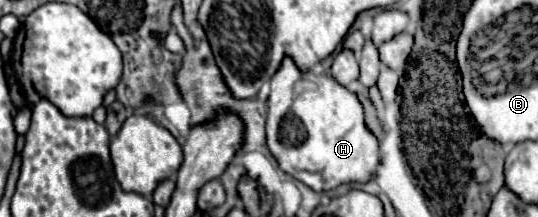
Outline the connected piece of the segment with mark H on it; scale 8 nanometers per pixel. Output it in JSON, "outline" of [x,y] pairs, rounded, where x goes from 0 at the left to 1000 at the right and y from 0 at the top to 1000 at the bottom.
{"outline":[[[530,258],[522,304],[504,359],[504,433],[496,488],[500,488],[496,673],[511,719],[511,737],[519,747],[519,774],[537,811],[545,811],[548,829],[571,848],[586,885],[600,885],[652,839],[678,848],[697,811],[708,756],[704,645],[678,571],[675,479],[667,470],[664,433],[634,396],[619,350],[559,323],[545,286],[545,267]]]}

